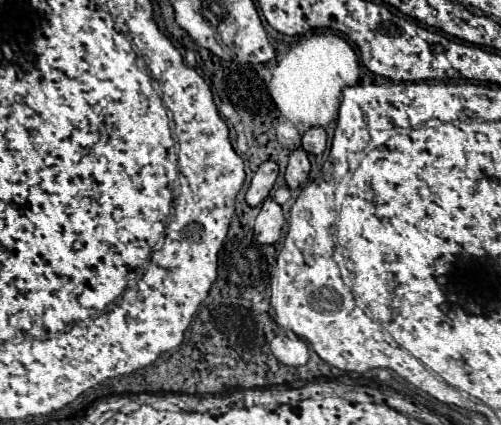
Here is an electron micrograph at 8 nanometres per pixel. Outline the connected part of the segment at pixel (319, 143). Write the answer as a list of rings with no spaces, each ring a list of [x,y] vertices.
[[[311,127],[303,135],[303,149],[313,155],[321,155],[327,147],[327,133],[323,127]]]

